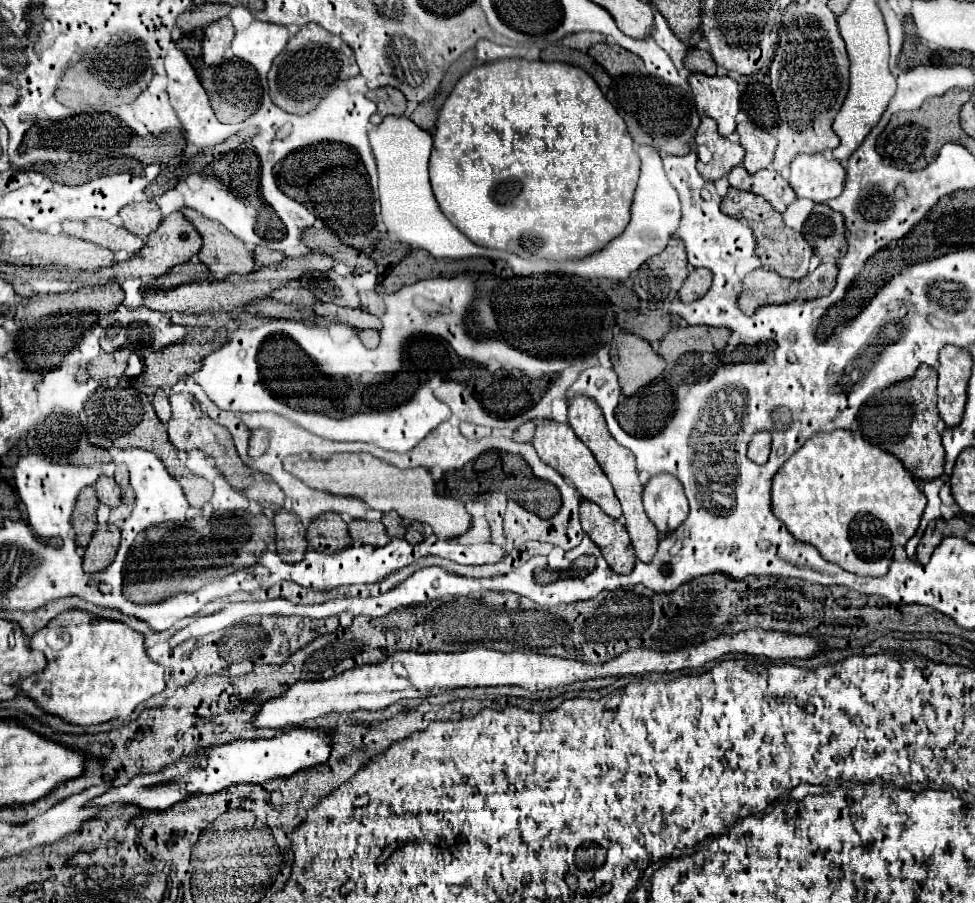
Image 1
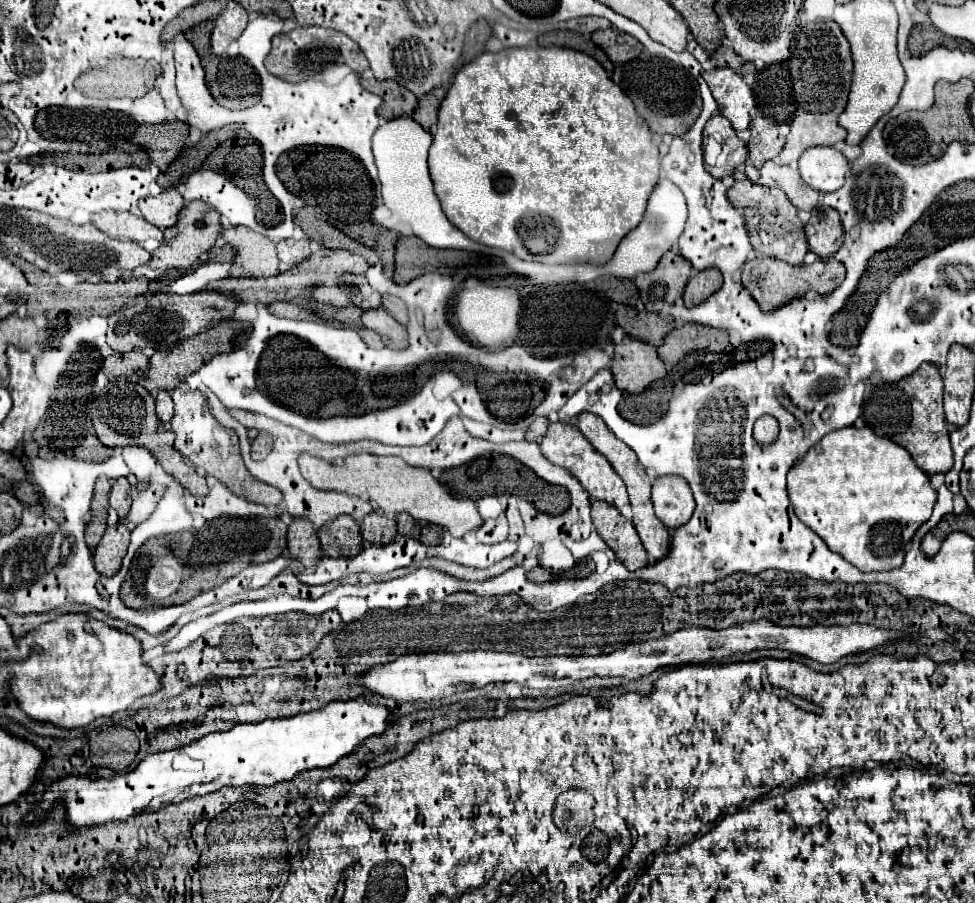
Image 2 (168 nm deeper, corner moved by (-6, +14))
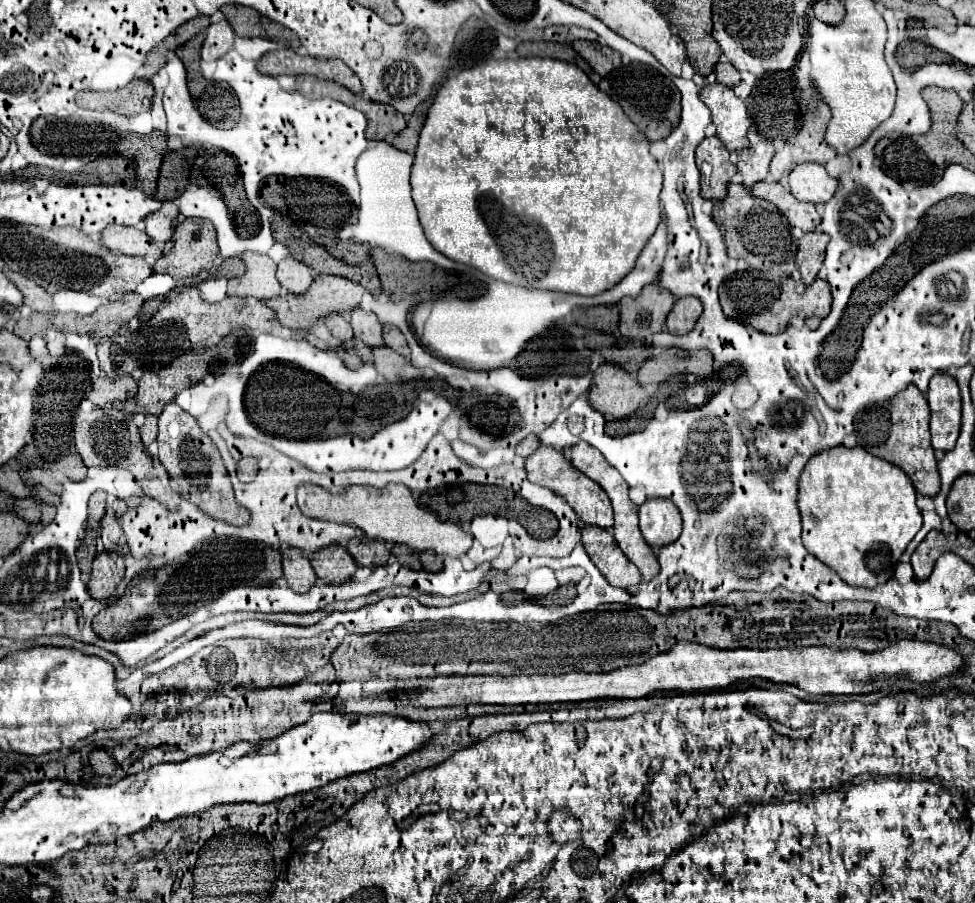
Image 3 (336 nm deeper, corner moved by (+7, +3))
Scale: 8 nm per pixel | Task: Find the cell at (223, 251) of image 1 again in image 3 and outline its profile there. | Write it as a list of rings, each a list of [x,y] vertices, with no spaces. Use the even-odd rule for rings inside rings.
[[[244,253],[242,261],[246,263],[246,273],[242,275],[242,279],[228,281],[228,295],[254,297],[260,301],[280,295],[280,283],[274,277],[276,265],[266,255]]]

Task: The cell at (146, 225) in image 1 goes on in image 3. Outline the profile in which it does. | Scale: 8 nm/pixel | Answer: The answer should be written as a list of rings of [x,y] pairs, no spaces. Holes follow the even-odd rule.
[[[164,201],[162,209],[148,215],[144,219],[146,223],[146,233],[156,241],[156,243],[166,243],[174,235],[174,227],[178,223],[178,207],[172,201]]]

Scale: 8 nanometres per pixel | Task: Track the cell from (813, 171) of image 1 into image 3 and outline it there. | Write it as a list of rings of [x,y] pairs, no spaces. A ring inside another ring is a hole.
[[[802,163],[790,173],[790,191],[800,201],[808,201],[814,205],[826,203],[832,199],[836,187],[838,181],[832,179],[822,165]]]

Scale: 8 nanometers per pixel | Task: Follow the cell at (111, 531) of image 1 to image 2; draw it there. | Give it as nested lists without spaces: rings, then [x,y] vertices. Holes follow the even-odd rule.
[[[119,522],[115,526],[107,526],[99,546],[93,552],[93,562],[99,574],[113,576],[121,568],[121,560],[129,546],[129,528]]]

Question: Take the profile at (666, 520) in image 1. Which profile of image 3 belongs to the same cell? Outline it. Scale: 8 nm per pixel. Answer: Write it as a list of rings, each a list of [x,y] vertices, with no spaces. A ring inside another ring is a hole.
[[[648,499],[640,505],[640,529],[652,549],[674,543],[682,533],[678,507],[668,499]]]

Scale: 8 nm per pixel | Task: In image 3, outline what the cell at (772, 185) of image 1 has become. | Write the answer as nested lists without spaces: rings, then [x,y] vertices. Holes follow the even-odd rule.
[[[776,181],[756,183],[750,193],[756,197],[762,197],[766,201],[772,201],[782,211],[782,215],[786,215],[788,223],[792,227],[800,227],[804,233],[814,231],[820,225],[822,217],[820,217],[816,205],[798,201],[786,187],[782,187]]]

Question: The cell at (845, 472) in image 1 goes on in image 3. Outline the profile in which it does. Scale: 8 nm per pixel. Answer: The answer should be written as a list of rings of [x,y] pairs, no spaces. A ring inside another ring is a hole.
[[[834,447],[808,461],[800,477],[798,505],[802,515],[804,547],[854,587],[876,587],[886,583],[900,561],[900,555],[922,527],[912,481],[896,465],[870,455],[864,447]]]

